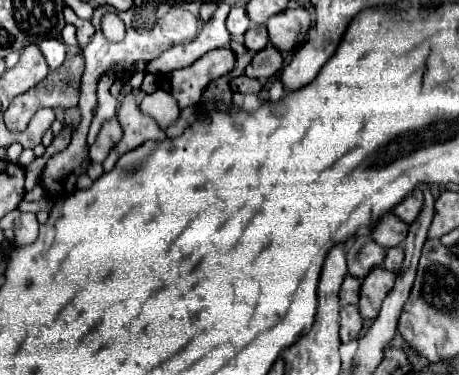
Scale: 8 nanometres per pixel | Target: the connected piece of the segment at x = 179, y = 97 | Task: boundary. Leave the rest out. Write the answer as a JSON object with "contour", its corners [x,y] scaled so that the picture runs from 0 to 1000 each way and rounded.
{"contour":[[[473,128],[442,155],[434,155],[420,176],[403,176],[394,187],[377,187],[364,203],[364,229],[373,256],[390,272],[394,288],[425,283],[438,272],[438,251],[460,213],[490,203],[512,176],[512,144],[503,128]]]}

